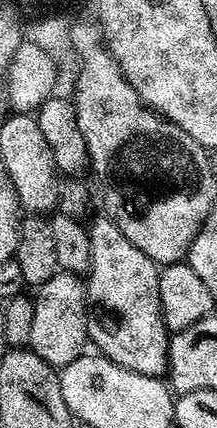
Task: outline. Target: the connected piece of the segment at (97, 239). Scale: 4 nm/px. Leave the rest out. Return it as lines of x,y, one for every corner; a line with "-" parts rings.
100,214
93,224
87,225
90,238
90,266
86,273
86,307
88,309
88,338
95,351
113,360
119,367
151,377
163,377
168,371
168,342
170,330
164,325
160,309
158,278
160,268
107,215

